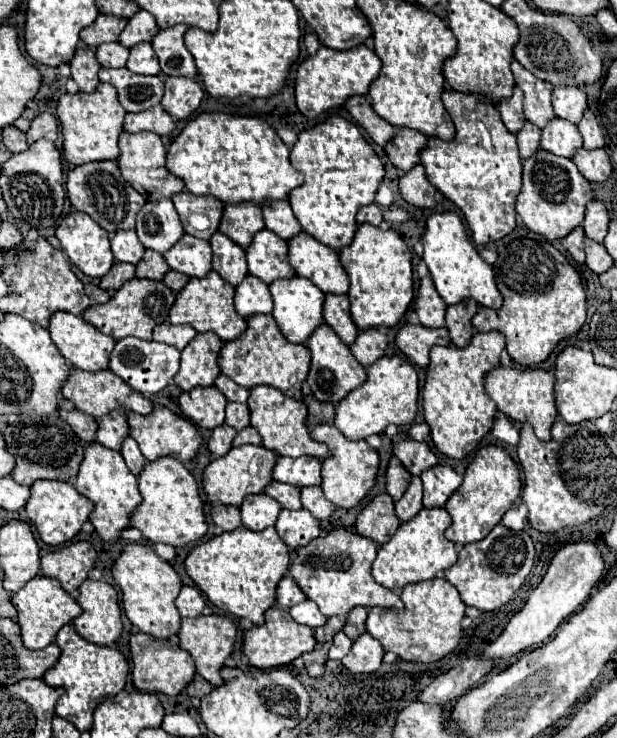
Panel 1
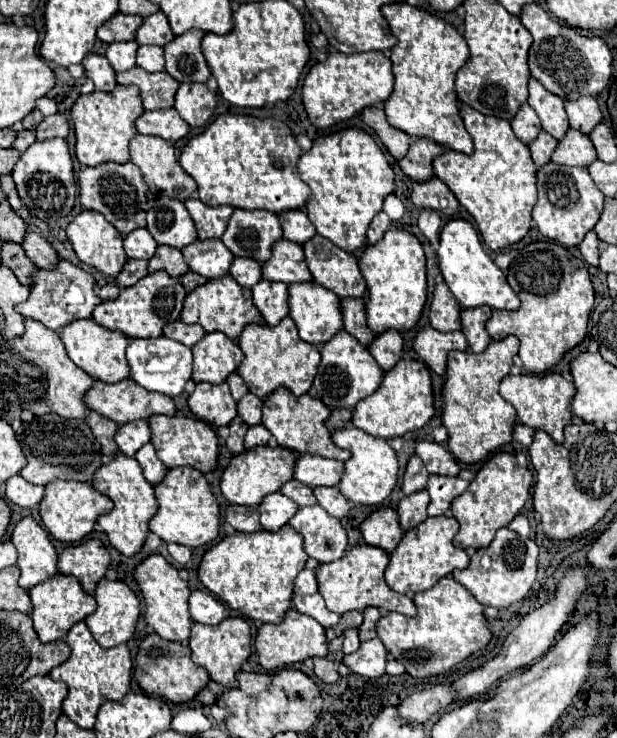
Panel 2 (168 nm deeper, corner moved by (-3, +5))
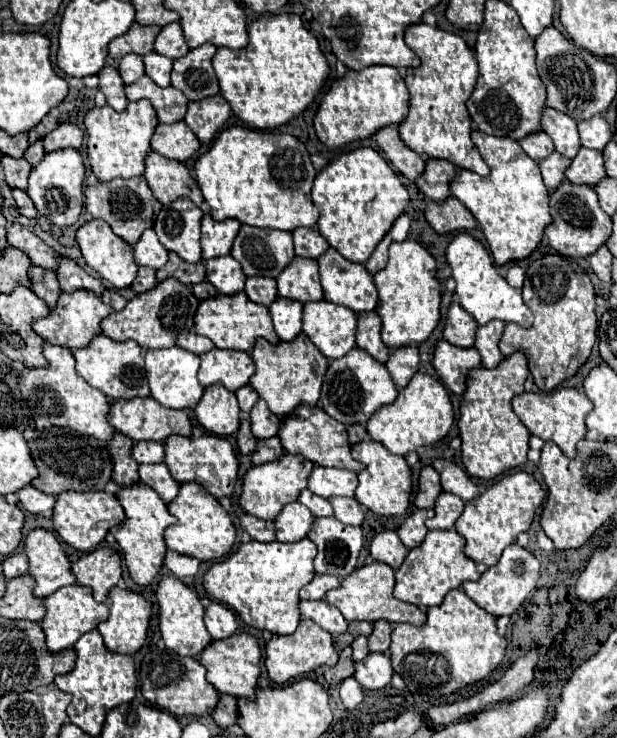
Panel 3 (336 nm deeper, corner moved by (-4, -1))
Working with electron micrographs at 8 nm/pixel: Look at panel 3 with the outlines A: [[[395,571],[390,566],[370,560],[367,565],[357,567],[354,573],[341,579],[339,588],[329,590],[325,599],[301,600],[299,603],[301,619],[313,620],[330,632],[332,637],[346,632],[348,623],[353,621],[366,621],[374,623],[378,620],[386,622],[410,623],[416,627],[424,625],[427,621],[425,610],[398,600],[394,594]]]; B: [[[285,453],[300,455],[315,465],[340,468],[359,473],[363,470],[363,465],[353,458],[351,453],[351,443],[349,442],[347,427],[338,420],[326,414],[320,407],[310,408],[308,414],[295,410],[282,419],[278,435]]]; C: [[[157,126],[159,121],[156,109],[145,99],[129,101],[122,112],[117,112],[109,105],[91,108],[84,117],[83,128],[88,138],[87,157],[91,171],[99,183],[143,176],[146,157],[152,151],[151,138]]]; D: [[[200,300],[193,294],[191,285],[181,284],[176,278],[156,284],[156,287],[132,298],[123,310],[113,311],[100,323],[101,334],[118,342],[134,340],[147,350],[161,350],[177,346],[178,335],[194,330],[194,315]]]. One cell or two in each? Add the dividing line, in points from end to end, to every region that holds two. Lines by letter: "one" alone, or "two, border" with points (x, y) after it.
A: two, border (325, 599), (338, 610), (348, 622)
B: one
C: one
D: one

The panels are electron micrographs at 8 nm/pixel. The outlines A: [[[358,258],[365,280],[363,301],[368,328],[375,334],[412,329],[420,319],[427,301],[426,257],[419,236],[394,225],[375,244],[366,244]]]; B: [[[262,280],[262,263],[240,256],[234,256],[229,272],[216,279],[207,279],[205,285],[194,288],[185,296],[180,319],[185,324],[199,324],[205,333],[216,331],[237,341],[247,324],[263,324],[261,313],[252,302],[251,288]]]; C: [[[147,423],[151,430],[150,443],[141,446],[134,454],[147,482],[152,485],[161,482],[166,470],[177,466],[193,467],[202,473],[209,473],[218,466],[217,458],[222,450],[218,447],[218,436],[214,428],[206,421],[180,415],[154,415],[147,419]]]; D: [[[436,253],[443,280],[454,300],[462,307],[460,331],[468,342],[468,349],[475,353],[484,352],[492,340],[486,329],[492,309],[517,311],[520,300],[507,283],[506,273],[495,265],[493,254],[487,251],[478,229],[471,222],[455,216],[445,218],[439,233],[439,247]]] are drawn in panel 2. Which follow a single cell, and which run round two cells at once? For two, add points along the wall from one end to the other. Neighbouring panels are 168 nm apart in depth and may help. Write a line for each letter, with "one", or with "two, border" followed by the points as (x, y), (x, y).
A: one
B: two, border (227, 273), (238, 283), (249, 289)
C: two, border (149, 443), (154, 448), (158, 459), (167, 468)
D: two, border (492, 308), (483, 304), (462, 309)

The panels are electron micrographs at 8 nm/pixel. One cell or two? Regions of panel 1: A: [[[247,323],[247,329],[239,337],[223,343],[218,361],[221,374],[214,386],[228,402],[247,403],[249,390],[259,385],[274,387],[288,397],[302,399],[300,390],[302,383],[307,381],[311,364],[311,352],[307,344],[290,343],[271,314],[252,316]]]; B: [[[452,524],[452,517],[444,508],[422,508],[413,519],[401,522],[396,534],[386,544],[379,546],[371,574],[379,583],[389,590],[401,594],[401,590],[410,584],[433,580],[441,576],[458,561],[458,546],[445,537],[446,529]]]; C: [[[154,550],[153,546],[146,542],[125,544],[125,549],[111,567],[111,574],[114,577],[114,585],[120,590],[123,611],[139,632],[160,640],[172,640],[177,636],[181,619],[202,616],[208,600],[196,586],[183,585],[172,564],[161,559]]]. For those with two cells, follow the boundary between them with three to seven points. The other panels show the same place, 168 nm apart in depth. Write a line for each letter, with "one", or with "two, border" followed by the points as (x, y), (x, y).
A: two, border (221, 374), (229, 376), (248, 390)
B: one
C: two, border (183, 585), (174, 601), (177, 611), (183, 617)

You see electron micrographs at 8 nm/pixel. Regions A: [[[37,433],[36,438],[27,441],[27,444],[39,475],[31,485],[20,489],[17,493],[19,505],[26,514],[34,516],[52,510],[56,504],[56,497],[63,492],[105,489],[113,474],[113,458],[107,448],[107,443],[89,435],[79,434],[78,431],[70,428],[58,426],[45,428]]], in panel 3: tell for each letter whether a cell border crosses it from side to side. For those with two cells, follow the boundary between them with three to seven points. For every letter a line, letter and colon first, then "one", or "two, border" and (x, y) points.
A: two, border (30, 485), (43, 491), (55, 497)

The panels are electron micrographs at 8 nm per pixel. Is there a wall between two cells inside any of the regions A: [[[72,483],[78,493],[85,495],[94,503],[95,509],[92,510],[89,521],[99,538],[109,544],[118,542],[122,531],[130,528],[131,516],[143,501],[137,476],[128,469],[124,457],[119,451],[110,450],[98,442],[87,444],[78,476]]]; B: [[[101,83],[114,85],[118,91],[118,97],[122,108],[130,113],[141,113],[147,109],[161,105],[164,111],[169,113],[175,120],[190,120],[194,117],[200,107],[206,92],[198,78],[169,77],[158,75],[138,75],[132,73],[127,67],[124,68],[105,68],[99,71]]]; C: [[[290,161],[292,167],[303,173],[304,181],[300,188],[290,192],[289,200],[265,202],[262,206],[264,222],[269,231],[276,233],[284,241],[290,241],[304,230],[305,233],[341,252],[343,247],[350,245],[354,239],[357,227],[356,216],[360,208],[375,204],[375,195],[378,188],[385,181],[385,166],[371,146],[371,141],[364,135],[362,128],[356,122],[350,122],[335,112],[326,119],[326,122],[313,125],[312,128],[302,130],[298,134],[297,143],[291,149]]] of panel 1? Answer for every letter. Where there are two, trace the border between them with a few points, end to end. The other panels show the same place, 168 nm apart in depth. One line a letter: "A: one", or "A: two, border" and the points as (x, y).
A: one
B: two, border (163, 76), (164, 91), (160, 101), (161, 104)
C: two, border (289, 200), (291, 210), (303, 229)

